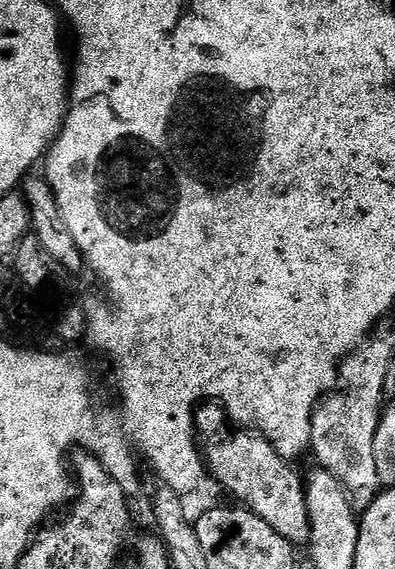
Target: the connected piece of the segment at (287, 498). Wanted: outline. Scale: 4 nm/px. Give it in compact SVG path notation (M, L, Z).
M204 403L197 408L195 414L196 431L199 444L202 446L202 456L206 462L207 472L232 497L237 497L243 508L249 509L258 519L270 523L278 535L286 540L299 543L307 542L311 535L311 521L308 518L307 503L305 501L305 486L292 474L292 469L285 458L278 455L278 451L267 439L251 431L233 431L223 409L216 403Z

